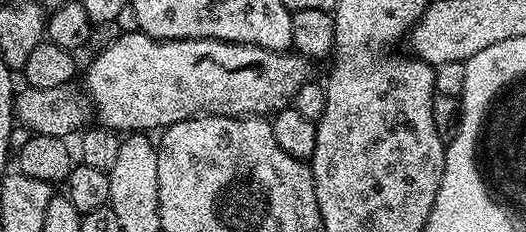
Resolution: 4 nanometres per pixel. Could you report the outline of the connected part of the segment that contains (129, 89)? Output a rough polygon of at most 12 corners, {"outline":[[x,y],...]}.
{"outline":[[133,30],[86,68],[97,123],[150,134],[291,107],[311,61]]}

